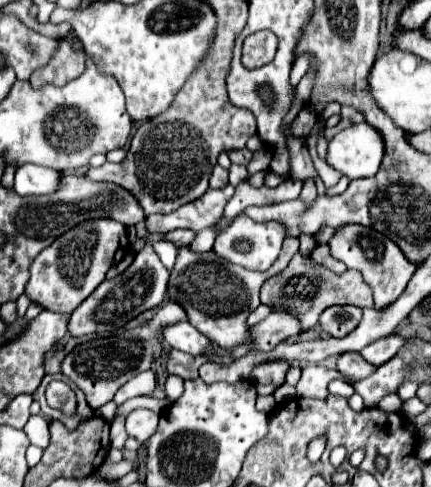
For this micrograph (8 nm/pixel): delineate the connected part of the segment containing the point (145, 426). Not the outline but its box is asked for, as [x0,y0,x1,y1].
[125,408,159,444]

